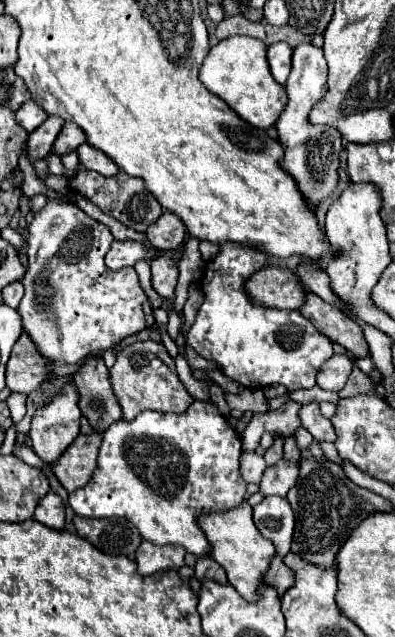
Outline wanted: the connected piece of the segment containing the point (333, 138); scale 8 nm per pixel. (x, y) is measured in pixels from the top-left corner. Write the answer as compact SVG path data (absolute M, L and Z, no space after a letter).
M300 43L294 49L292 55L292 73L286 81L286 93L288 93L288 103L276 121L280 143L286 149L286 157L282 161L282 167L294 175L300 191L306 195L306 199L316 207L322 199L326 199L334 187L336 187L336 171L340 163L340 151L342 151L342 137L338 131L322 125L310 125L308 123L308 113L310 107L322 99L326 93L326 59L324 51L320 47L314 47L312 43Z

